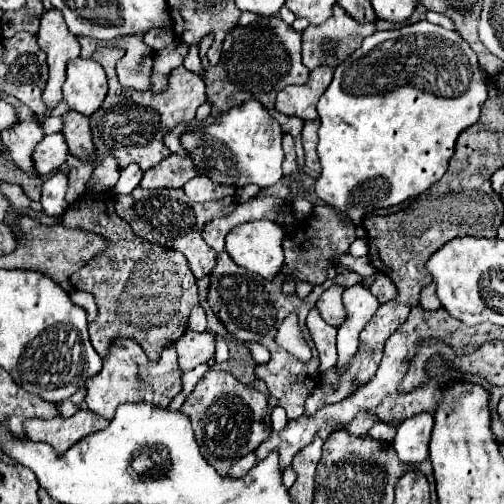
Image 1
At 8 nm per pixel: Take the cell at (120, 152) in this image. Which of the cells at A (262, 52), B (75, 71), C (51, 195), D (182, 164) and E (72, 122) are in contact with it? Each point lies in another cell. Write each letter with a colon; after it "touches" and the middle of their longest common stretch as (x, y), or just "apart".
A: touches (168, 133)
B: touches (107, 83)
C: touches (67, 187)
D: touches (157, 164)
E: touches (92, 144)

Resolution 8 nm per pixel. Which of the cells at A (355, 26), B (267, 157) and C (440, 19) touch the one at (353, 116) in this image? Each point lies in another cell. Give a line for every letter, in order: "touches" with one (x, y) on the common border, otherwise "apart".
A: touches (355, 49)
B: apart
C: touches (438, 25)

